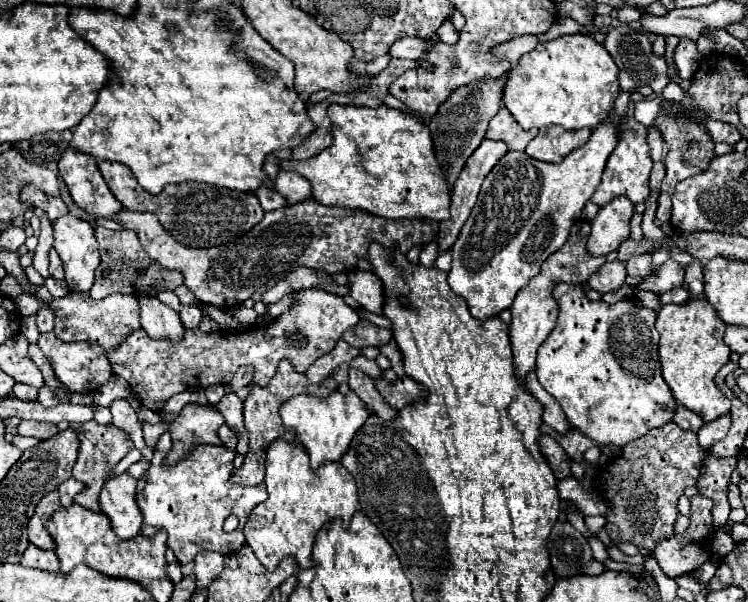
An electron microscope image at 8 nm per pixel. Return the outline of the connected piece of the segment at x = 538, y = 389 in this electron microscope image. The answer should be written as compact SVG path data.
M530 372L530 374L526 376L526 382L528 382L528 390L530 390L530 392L536 396L536 400L544 406L544 414L542 414L544 424L552 426L558 434L568 432L568 430L570 430L570 424L568 424L568 420L566 420L562 408L560 408L558 402L538 384L538 378L534 376L534 372Z

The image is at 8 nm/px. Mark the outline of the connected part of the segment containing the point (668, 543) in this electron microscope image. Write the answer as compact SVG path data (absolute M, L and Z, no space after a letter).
M694 496L690 498L690 526L683 534L674 534L672 538L664 538L662 542L658 542L658 548L654 548L654 558L658 560L658 566L670 576L682 576L682 574L690 574L700 570L700 566L712 558L712 546L709 542L714 536L714 522L712 522L712 500L704 498L704 496Z

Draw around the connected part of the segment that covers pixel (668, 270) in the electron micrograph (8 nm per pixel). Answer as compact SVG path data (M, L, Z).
M666 260L658 274L650 274L646 278L642 278L642 284L638 284L642 290L650 290L650 292L668 292L676 286L682 286L684 282L684 268L674 262L674 260Z

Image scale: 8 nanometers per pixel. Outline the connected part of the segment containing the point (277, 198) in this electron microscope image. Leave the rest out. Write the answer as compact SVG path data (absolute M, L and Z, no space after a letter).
M260 188L258 192L256 192L256 196L258 196L258 200L260 200L260 206L262 206L262 210L264 212L272 212L272 210L280 210L280 208L286 208L286 198L282 196L282 194L278 194L278 192L272 192L272 190L268 190L268 188Z

